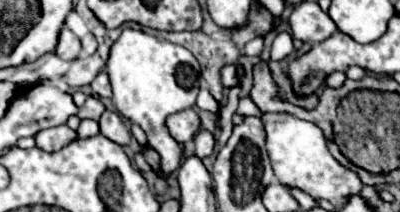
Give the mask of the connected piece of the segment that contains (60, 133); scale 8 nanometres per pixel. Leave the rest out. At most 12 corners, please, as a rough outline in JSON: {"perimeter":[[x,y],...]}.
{"perimeter":[[69,126],[41,130],[35,142],[45,152],[57,152],[77,140]]}

